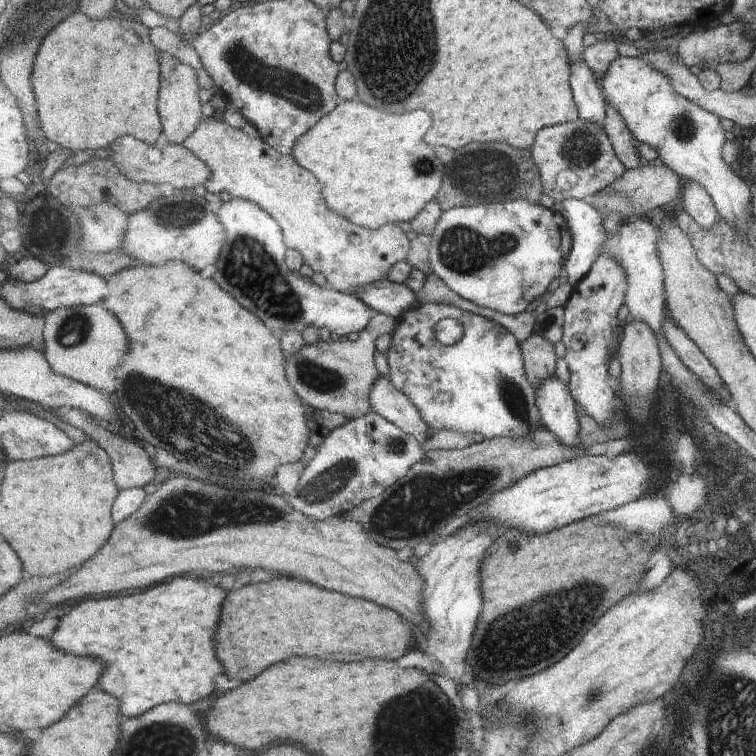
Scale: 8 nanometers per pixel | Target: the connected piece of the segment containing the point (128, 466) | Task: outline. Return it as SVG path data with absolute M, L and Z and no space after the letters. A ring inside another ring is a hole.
M59 407L51 410L58 419L69 423L71 426L81 429L88 437L92 438L101 448L108 451L112 460L115 481L120 490L129 490L131 488L143 488L151 482L155 484L155 474L157 468L153 466L151 457L147 450L135 440L125 440L125 437L115 434L115 429L108 427L103 422L95 420L87 410L73 407Z

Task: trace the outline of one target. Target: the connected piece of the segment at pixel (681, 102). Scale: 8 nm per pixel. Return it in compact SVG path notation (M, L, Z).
M619 56L599 79L606 102L613 104L623 116L627 128L639 144L649 144L659 153L658 163L663 164L682 178L697 182L711 197L719 216L739 234L745 234L749 188L735 174L731 165L721 159L725 131L718 116L695 106L669 84L669 78L641 57Z

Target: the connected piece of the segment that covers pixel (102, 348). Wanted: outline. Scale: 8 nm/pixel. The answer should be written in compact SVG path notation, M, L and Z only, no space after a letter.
M99 303L71 308L58 308L43 313L45 317L45 358L57 374L72 378L105 392L116 394L123 390L115 370L125 362L129 352L129 336L115 314L105 310Z

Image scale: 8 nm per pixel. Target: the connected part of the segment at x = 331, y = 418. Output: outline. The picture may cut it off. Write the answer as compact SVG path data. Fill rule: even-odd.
M305 403L305 410L307 410L307 426L311 430L308 449L310 454L325 442L332 430L345 426L351 420L345 414L335 414L335 412L319 410L319 408L315 408L308 403Z

